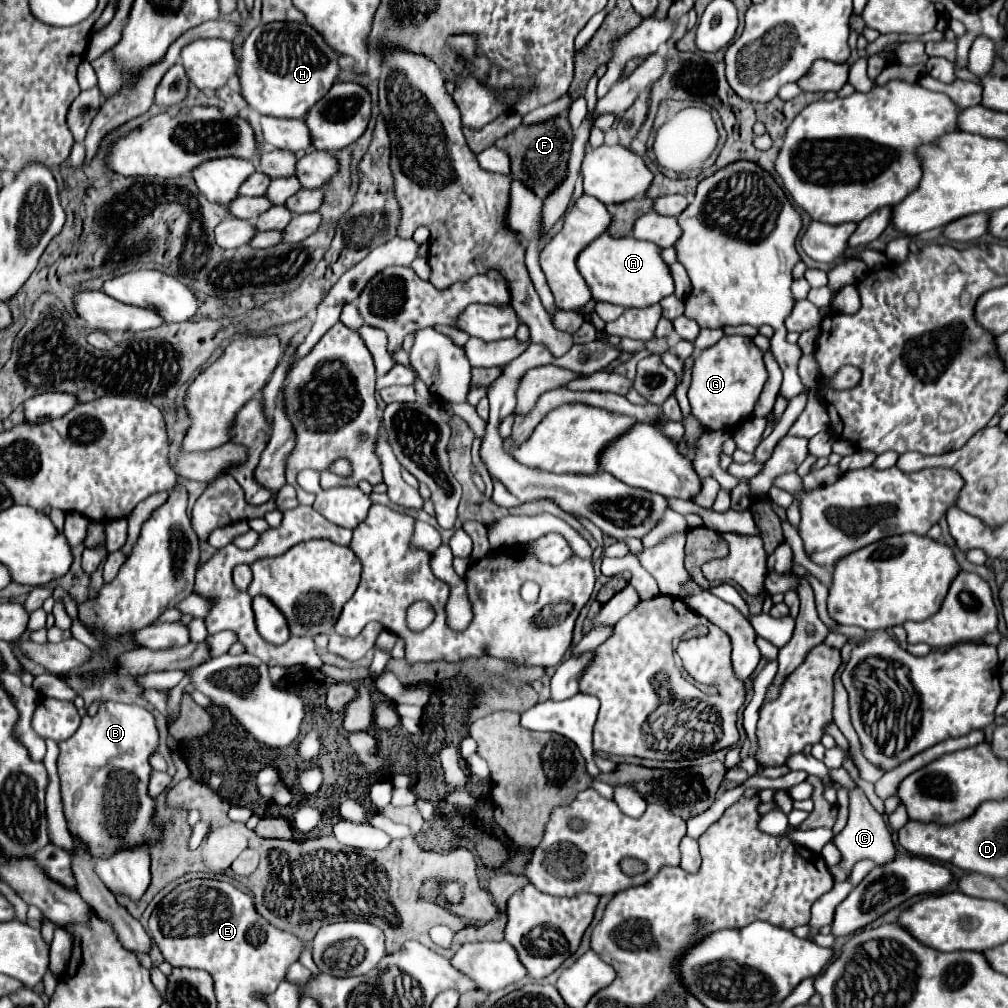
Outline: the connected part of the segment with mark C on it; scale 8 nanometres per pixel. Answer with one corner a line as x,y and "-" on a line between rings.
852,789
850,791
850,817
848,817
848,825
844,827
844,831
840,835
833,838
833,842
842,855
842,861
838,866
829,867
829,871
836,882
848,880
853,866
860,859
870,859
876,865
886,865
898,853
896,845
892,841
892,833
890,833
890,829
886,825
884,817
870,805
868,797
860,789

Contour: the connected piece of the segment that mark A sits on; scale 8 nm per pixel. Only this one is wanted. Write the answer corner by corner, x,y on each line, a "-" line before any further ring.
602,233
580,251
576,259
578,271
584,277
592,299
598,303
614,303
622,307
648,307
660,303
674,293
674,281
668,265
660,257
660,247
634,237
612,237

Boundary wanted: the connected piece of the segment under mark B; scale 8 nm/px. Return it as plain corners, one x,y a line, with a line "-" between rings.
102,701
94,717
84,717
78,731
60,743
58,775
64,801
64,815
68,829
76,833
84,845
88,845
92,857
108,857
110,853
144,843
146,839
160,837
160,831
152,825
154,799
148,795
150,763
148,757
158,749
158,729
154,717
138,705
122,705
113,701

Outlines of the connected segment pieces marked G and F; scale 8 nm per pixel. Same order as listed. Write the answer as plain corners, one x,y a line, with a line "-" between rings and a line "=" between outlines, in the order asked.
722,337
716,345
704,349
694,361
692,385
688,391
692,415
704,429
730,431
752,415
766,379
768,371
762,361
762,351
750,337
=
564,113
558,119
542,125
530,125
530,127
520,125
512,133
508,133
508,137
500,137
500,141
496,141
496,147
504,149
510,155
512,175
524,181
538,197
544,197
564,177
570,141
572,141
572,129

